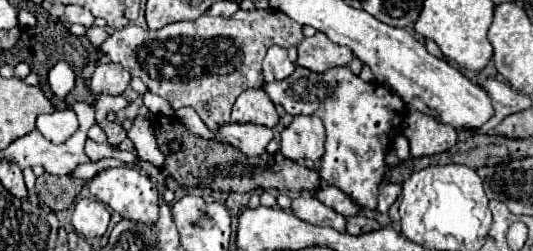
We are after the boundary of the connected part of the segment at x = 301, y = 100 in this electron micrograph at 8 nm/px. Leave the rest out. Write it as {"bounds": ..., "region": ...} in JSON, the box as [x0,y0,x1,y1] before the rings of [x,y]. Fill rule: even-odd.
{"bounds":[264,65,402,209],"region":[[[298,65],[290,77],[264,85],[264,91],[274,105],[282,105],[290,115],[318,115],[324,121],[330,129],[330,147],[324,149],[318,165],[320,179],[344,191],[356,205],[376,209],[378,187],[386,175],[386,151],[402,129],[402,99],[378,83],[362,81],[350,67],[314,73]]]}

